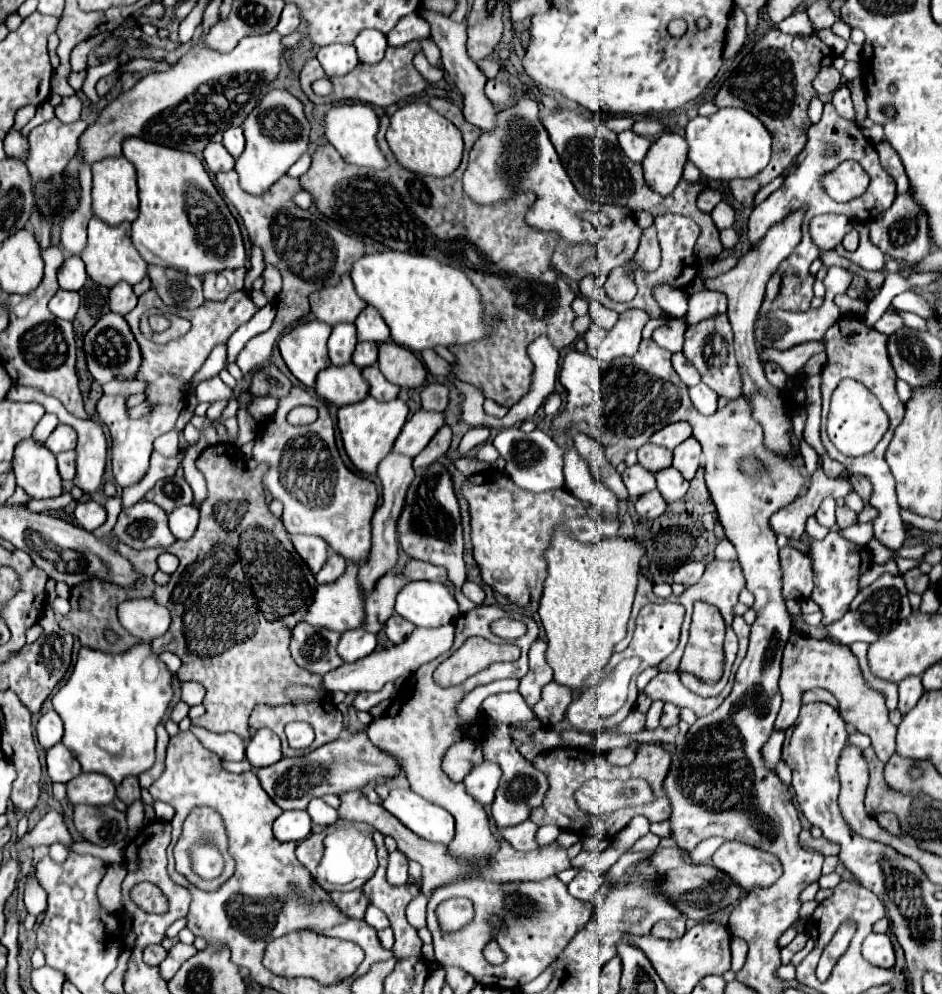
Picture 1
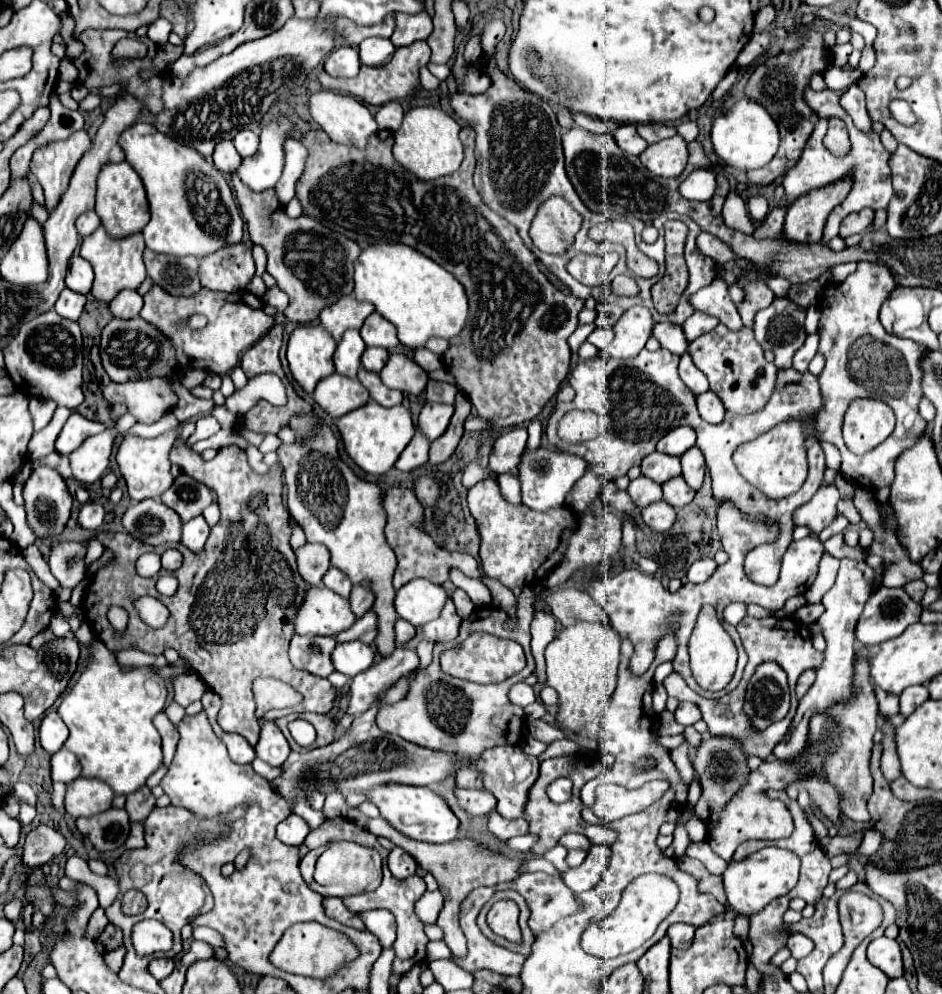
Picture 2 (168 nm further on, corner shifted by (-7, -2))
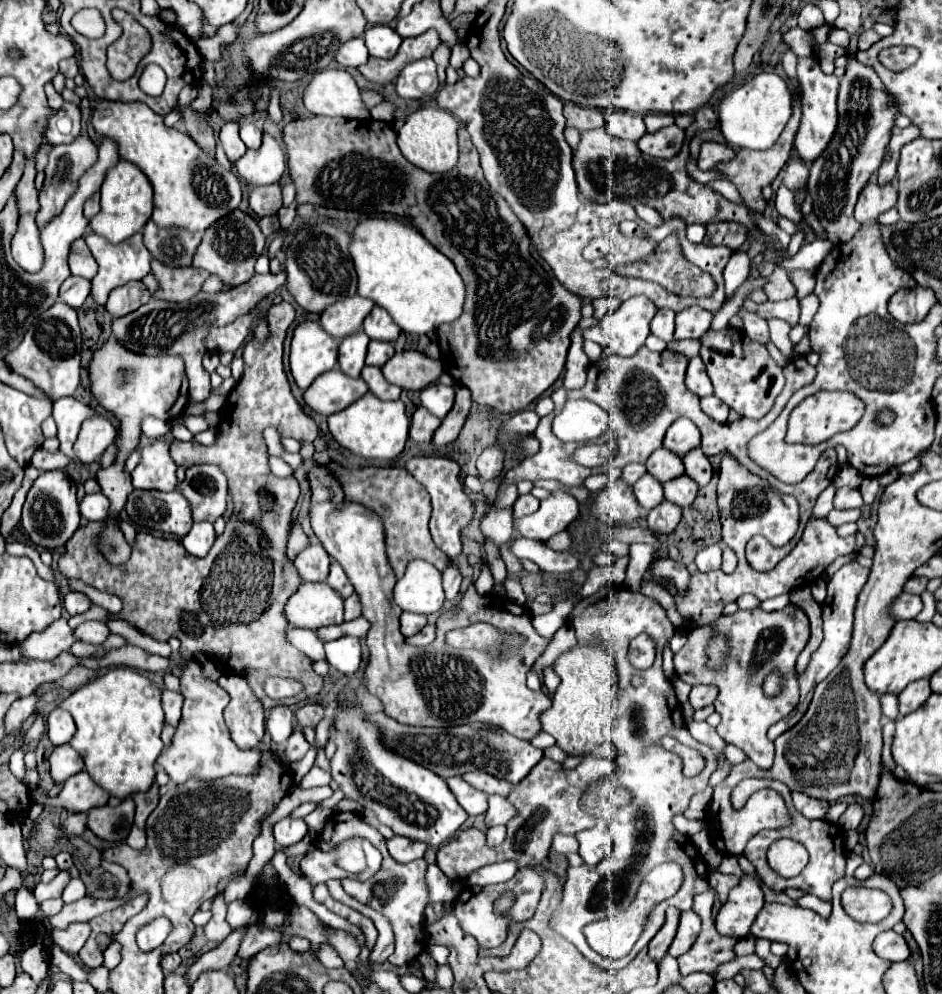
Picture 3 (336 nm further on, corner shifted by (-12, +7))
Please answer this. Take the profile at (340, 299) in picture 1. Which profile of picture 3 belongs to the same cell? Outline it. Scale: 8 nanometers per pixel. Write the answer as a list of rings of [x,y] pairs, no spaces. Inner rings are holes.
[[[352,295],[342,301],[336,301],[328,309],[324,309],[320,323],[326,333],[330,333],[336,339],[344,339],[352,333],[356,333],[362,327],[364,317],[372,311],[374,303],[370,299]]]

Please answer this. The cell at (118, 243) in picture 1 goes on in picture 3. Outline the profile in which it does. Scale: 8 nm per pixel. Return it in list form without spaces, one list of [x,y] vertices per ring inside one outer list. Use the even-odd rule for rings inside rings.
[[[88,233],[88,235],[84,235],[84,239],[86,239],[86,245],[92,251],[96,263],[98,263],[98,273],[92,279],[92,297],[100,305],[106,303],[106,299],[108,299],[108,295],[110,295],[112,289],[116,289],[116,287],[120,287],[120,285],[124,285],[128,281],[142,279],[144,275],[150,273],[150,261],[152,261],[152,257],[150,257],[148,249],[142,243],[142,233],[136,233],[136,235],[132,235],[130,239],[126,239],[126,241],[118,243],[118,245],[112,245],[106,237],[102,237],[98,233]]]

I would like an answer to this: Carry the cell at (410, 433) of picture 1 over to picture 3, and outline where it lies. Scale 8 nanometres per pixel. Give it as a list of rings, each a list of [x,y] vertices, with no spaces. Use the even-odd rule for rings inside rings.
[[[432,383],[420,393],[420,401],[432,415],[444,419],[454,405],[454,387]]]

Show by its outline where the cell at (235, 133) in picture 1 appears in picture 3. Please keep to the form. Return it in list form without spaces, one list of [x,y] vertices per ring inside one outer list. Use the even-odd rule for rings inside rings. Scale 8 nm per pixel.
[[[252,123],[240,125],[240,137],[248,149],[258,149],[262,145],[262,129]]]

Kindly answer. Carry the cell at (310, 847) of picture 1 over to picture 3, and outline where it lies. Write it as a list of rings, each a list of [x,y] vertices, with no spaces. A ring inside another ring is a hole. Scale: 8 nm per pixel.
[[[314,849],[302,857],[300,871],[314,885],[328,883],[330,879],[344,879],[344,873],[340,873],[340,869],[332,869],[332,865],[328,865],[328,853],[320,853],[320,849]]]

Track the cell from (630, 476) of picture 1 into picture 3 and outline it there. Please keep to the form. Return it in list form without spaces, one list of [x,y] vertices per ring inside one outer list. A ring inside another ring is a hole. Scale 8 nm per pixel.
[[[646,473],[646,475],[642,475],[634,483],[634,495],[636,495],[640,507],[646,509],[646,511],[650,511],[652,507],[656,507],[664,499],[664,495],[662,495],[662,483],[656,481],[650,473]]]

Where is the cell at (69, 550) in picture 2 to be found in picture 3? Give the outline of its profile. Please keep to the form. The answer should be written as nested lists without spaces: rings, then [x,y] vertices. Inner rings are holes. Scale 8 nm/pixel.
[[[72,579],[72,581],[70,581],[70,591],[77,591],[88,595],[91,602],[105,608],[113,615],[120,613],[123,608],[123,603],[117,596],[98,591],[94,587],[90,587],[90,585],[78,581],[78,579]]]

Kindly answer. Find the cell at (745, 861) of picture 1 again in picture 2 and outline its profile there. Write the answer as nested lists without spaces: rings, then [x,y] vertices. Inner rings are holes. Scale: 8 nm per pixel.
[[[765,846],[759,852],[751,854],[743,862],[729,862],[729,868],[723,874],[727,904],[737,916],[753,916],[763,910],[771,900],[787,894],[795,888],[799,880],[799,856],[791,850],[783,850],[777,846]]]

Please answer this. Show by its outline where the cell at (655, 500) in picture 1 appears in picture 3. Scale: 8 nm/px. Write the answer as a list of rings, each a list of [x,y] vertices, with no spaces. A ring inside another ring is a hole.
[[[664,499],[660,505],[656,505],[648,513],[646,521],[648,521],[648,527],[652,531],[668,535],[668,533],[672,533],[676,529],[676,525],[680,521],[680,515],[682,515],[682,509],[678,505],[674,505],[674,503],[670,503],[670,501]]]

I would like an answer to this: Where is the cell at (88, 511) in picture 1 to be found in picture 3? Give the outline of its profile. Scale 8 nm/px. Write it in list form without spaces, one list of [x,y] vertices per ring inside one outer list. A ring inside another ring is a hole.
[[[96,493],[96,495],[86,495],[80,503],[80,513],[88,521],[102,521],[106,519],[110,509],[110,501],[106,495]]]

